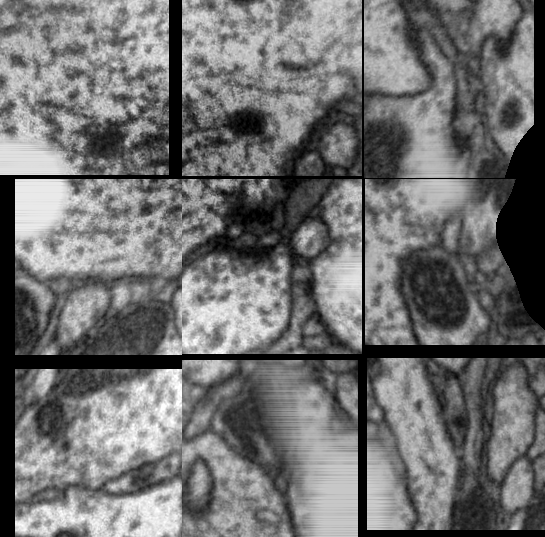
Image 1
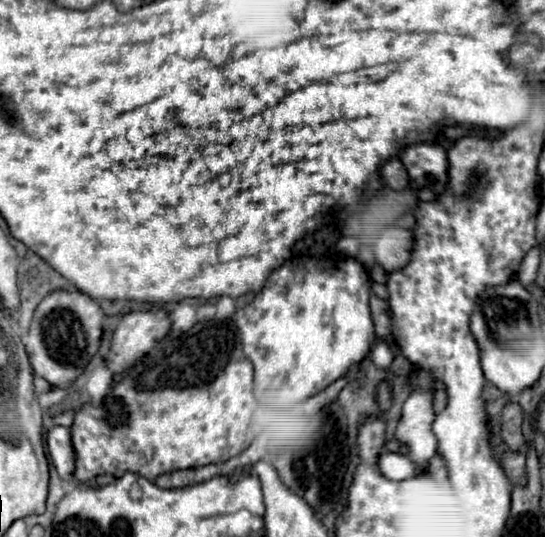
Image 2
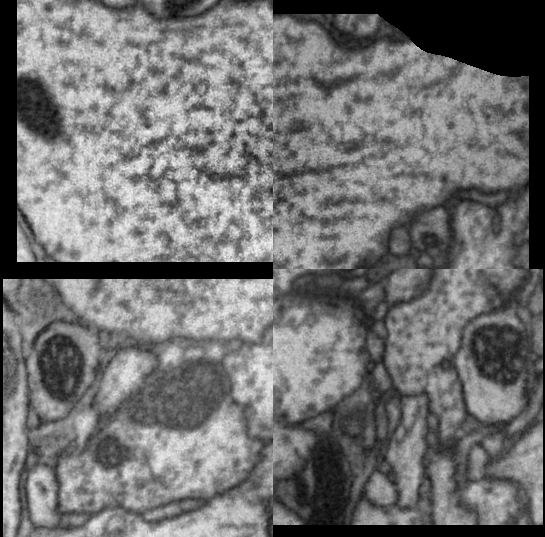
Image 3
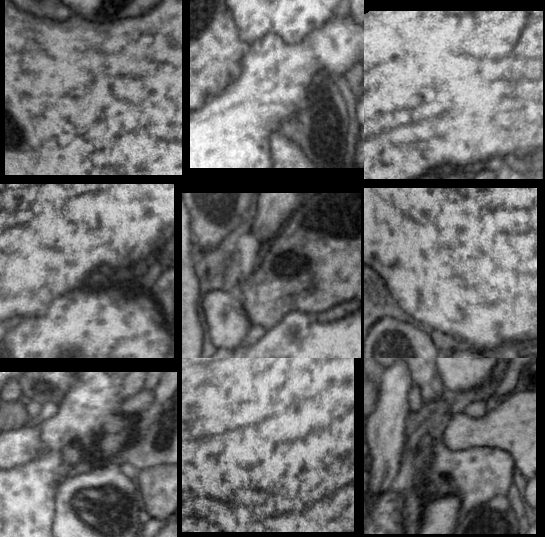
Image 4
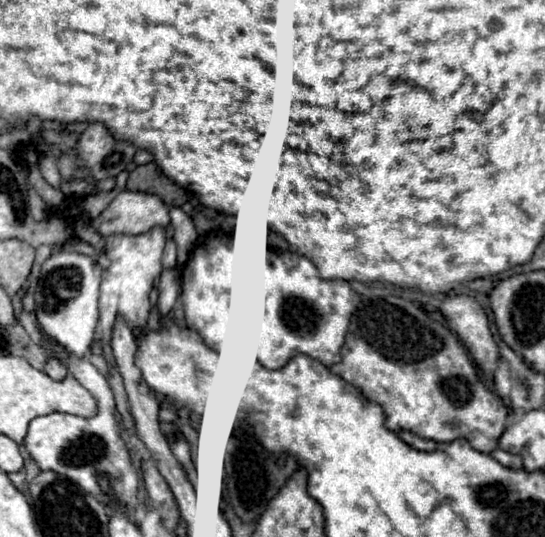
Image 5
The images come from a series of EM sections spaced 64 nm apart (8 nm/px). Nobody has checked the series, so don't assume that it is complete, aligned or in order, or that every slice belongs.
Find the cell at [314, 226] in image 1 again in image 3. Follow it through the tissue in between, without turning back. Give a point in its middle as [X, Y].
[414, 278]

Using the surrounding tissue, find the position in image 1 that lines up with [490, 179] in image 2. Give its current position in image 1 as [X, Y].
[397, 145]

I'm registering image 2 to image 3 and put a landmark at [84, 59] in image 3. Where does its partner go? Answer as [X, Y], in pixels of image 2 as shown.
[54, 66]

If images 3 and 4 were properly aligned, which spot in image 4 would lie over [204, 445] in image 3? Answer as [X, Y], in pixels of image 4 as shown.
[200, 56]

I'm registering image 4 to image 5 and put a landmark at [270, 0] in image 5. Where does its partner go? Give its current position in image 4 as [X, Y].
[273, 373]

